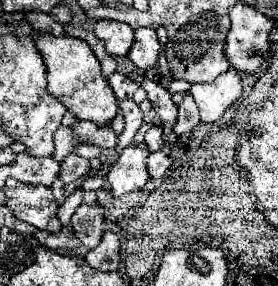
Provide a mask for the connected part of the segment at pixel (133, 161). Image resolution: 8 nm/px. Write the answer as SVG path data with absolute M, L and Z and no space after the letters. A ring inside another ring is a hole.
M144 143L130 145L122 151L118 163L110 165L106 179L110 183L114 197L122 197L126 193L132 193L132 191L144 187L144 183L150 179L148 169L146 169L148 155L150 155L150 151Z

